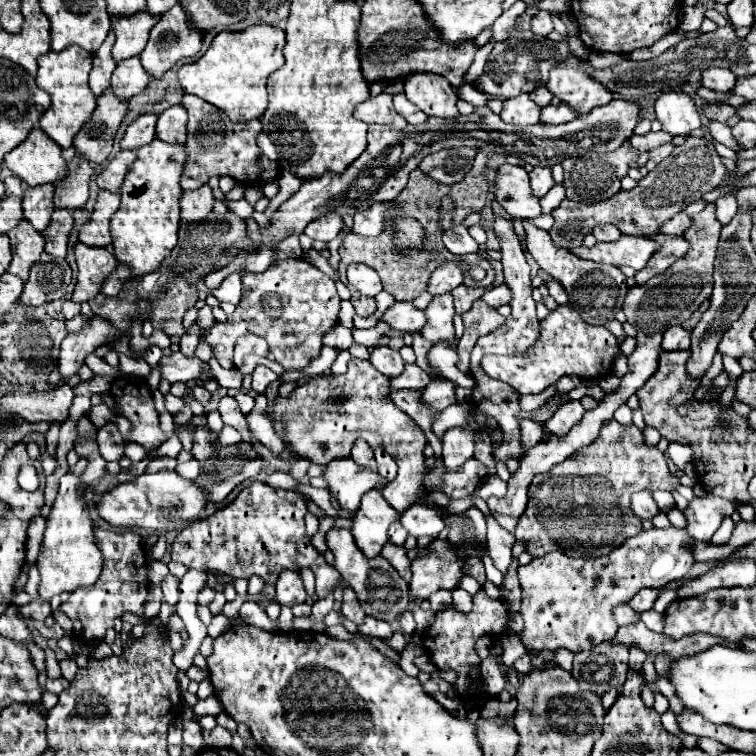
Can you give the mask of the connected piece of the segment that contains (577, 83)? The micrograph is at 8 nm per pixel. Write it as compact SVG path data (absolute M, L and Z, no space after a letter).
M570 58L568 64L550 72L550 80L546 88L556 98L560 98L560 102L568 104L576 112L576 116L588 114L594 106L602 106L612 100L612 94L606 92L602 84L594 84L590 76L578 72L576 58Z

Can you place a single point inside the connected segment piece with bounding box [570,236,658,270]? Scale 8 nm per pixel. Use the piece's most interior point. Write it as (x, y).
(628, 251)

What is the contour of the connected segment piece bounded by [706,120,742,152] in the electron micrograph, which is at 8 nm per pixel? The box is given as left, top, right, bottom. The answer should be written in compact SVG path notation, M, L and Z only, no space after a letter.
M708 122L708 132L710 132L710 136L716 140L716 142L722 142L722 144L726 144L730 150L734 150L734 152L740 152L742 148L736 144L736 140L734 140L734 136L732 136L732 132L730 132L730 128L726 126L726 124L722 124L722 122Z

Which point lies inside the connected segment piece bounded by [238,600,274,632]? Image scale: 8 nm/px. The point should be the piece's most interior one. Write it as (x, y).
(250, 612)

